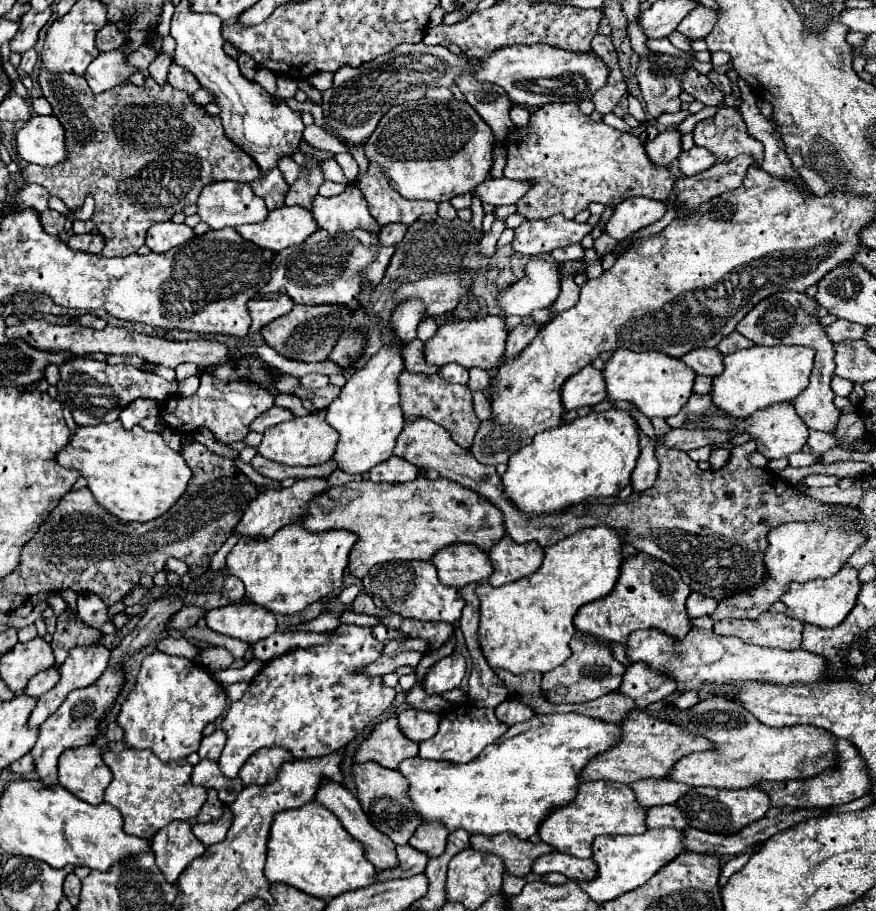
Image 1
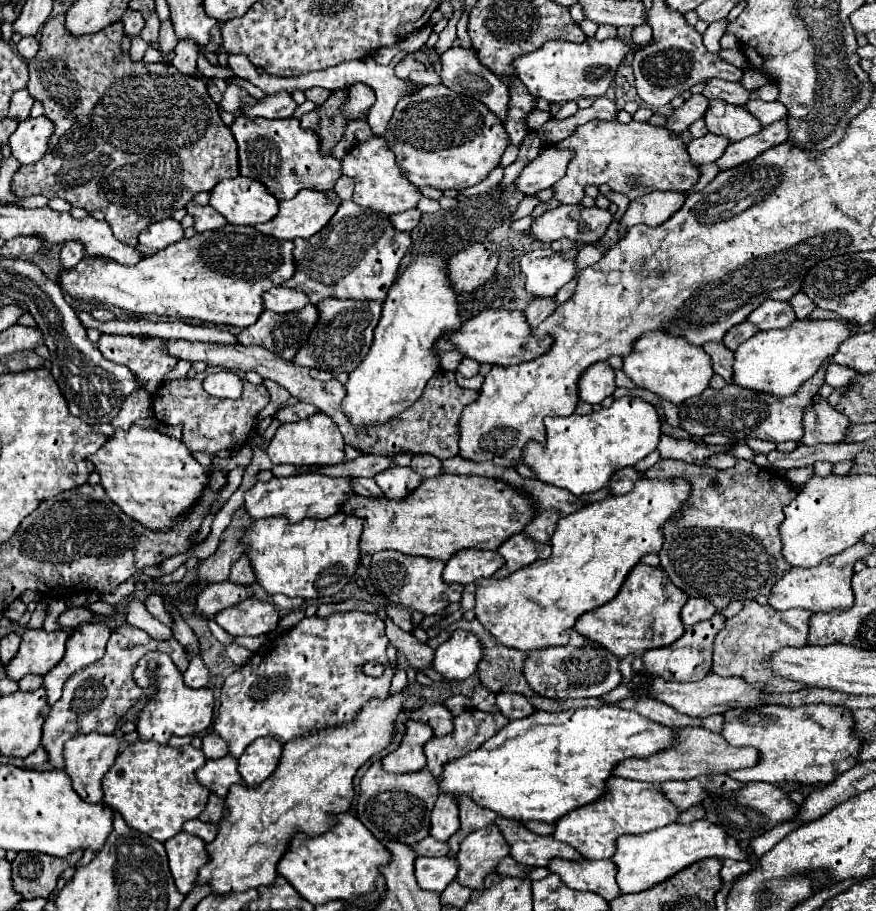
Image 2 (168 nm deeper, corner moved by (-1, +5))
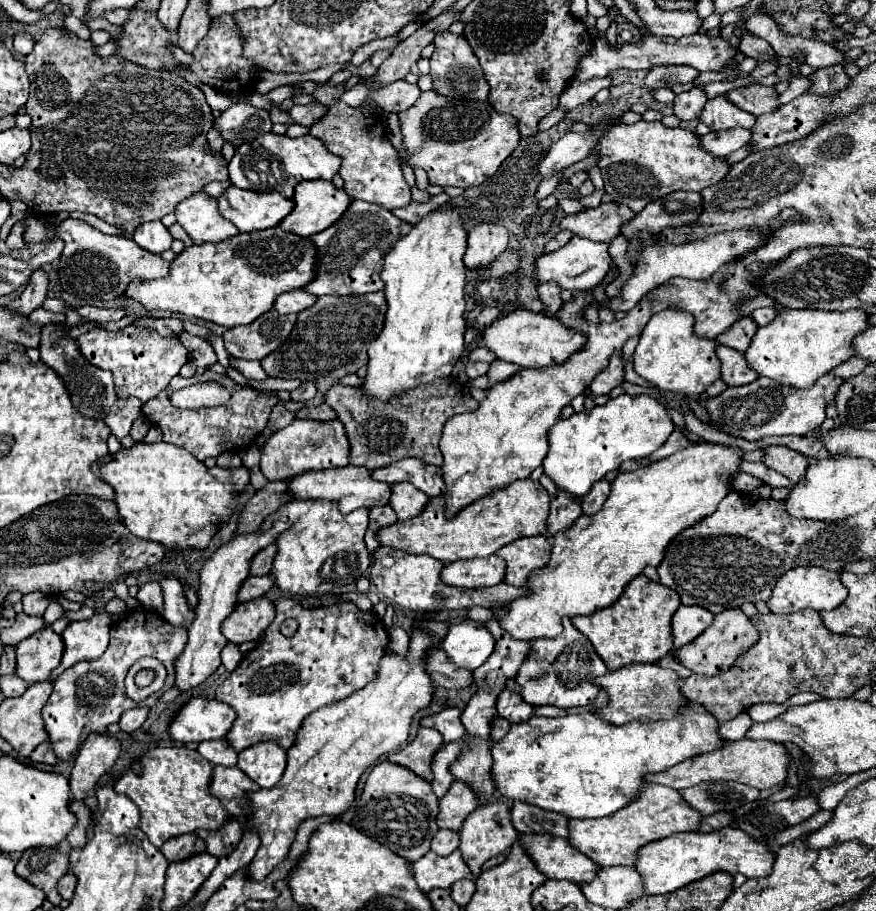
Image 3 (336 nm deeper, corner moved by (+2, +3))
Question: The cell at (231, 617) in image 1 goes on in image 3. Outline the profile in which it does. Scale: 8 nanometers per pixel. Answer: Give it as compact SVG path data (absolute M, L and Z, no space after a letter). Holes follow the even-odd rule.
M261 596L249 602L241 602L233 614L223 622L223 634L229 642L241 644L254 641L265 632L275 618L275 606L269 598Z

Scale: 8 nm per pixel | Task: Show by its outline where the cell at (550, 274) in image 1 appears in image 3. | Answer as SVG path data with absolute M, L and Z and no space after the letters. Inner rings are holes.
M573 236L567 246L563 246L557 252L543 254L535 260L535 272L539 282L551 282L555 280L559 288L563 290L593 290L595 286L601 284L605 274L609 272L611 266L611 256L609 256L609 244L605 242L593 242L593 240L579 240L579 236Z

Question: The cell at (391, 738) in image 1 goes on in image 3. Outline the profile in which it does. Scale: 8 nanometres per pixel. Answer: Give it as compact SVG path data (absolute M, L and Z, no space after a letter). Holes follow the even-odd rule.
M421 728L413 742L409 742L403 750L387 756L387 760L395 762L395 764L401 764L401 766L409 768L411 772L419 774L421 778L425 778L427 782L431 782L433 754L443 744L445 744L443 736L437 730L433 730L433 728Z

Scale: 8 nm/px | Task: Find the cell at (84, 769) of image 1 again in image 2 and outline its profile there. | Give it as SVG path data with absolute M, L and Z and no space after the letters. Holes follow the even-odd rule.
M82 734L76 736L74 740L66 742L64 748L64 760L66 760L66 772L74 782L74 790L80 794L82 800L98 804L102 802L102 778L104 774L112 768L116 756L118 756L118 738L116 736L106 736L106 734Z

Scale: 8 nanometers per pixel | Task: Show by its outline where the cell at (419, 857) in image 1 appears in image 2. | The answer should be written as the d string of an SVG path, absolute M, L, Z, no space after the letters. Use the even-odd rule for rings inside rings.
M426 836L418 844L412 844L412 850L416 856L446 856L448 854L448 842L438 842Z

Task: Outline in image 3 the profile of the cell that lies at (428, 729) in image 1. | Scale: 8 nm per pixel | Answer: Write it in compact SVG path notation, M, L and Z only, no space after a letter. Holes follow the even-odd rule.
M445 708L439 714L427 716L427 718L421 720L421 726L439 730L445 742L457 742L465 734L463 724L461 724L461 710L459 708Z

